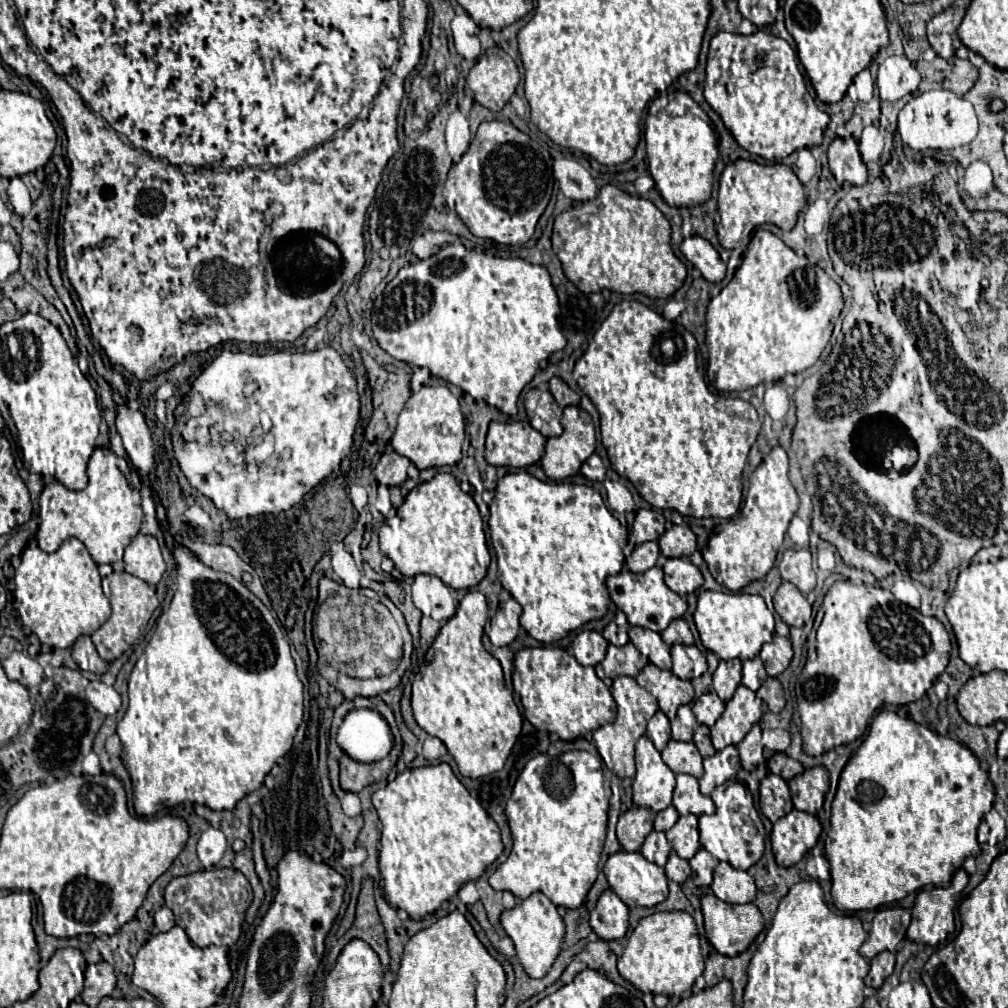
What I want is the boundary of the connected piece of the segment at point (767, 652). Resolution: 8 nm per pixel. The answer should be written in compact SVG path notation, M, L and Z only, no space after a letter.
M774 636L772 642L764 644L760 650L760 658L766 666L768 676L778 676L782 674L792 660L792 644L790 638L782 638L782 636Z

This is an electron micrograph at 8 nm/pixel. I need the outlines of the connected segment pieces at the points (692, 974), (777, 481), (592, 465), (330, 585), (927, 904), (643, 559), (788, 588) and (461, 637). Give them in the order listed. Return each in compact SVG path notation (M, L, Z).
M656 912L642 918L626 940L624 954L618 960L618 972L642 992L662 994L668 998L684 996L694 980L704 972L694 918L688 912Z
M774 448L770 456L752 472L744 508L730 520L718 524L702 550L704 562L714 580L730 592L740 592L754 580L762 580L774 566L778 548L790 520L798 512L798 494L788 480L788 456L782 448Z
M593 453L580 469L580 473L586 476L588 480L604 480L606 472L607 469L602 459L596 453Z
M322 578L318 586L318 598L320 598L320 602L324 602L324 600L326 600L326 598L328 598L329 596L336 594L338 586L340 586L340 584L336 584L334 580L330 580L330 578Z
M963 869L957 870L952 877L950 888L930 888L920 890L912 908L912 922L908 926L908 938L914 942L936 947L945 942L949 934L954 932L954 908L961 901L962 892L969 882L969 875Z
M644 542L644 544L636 546L634 552L626 558L626 566L628 566L630 572L634 572L634 574L646 572L648 568L656 566L658 556L660 556L658 544L656 544L656 542Z
M782 582L778 592L774 594L774 610L790 628L802 628L810 618L812 608L794 584Z
M478 590L468 592L456 614L440 628L412 682L412 712L418 726L446 744L466 778L502 770L522 730L522 716L506 687L502 666L482 644L486 618L486 596Z

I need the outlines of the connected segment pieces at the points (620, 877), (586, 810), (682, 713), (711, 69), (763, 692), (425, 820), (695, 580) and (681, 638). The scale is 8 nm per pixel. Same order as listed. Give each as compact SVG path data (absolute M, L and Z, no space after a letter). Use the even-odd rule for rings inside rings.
M616 852L612 854L606 864L604 864L604 874L608 878L610 888L618 894L618 898L628 906L628 908L636 908L636 906L656 906L660 902L666 900L668 896L668 888L666 888L666 874L664 868L648 862L640 852Z
M570 750L560 756L540 754L529 760L506 804L512 852L490 876L490 886L494 890L508 890L520 900L542 892L556 906L578 908L598 876L604 846L602 832L606 838L611 789L606 780L602 788L602 778L600 760L582 750Z
M680 706L676 720L672 722L672 738L674 740L682 740L682 742L690 742L692 740L692 732L696 730L698 722L694 718L694 714L690 712L688 706Z
M758 30L750 36L718 32L712 38L706 64L704 98L712 106L712 110L722 118L724 126L730 130L734 140L750 154L762 156L766 160L782 160L798 148L820 146L824 130L830 124L830 118L818 110L814 98L806 90L804 78L798 70L796 52L786 40L764 30Z
M768 678L756 692L764 702L766 706L772 710L772 712L780 712L784 708L784 692L782 692L782 684L778 682L778 678Z
M434 764L400 772L392 782L388 782L386 788L380 788L372 794L372 804L382 822L382 848L378 866L384 880L384 898L388 904L408 912L408 916L414 920L432 914L442 902L456 896L464 882L478 880L504 850L500 828L468 794L448 764Z
M676 558L664 562L664 582L680 596L688 596L704 584L700 570L688 558Z
M682 618L672 620L670 626L662 632L662 638L664 638L664 642L668 646L674 646L674 644L694 644L692 632L690 632L688 624Z

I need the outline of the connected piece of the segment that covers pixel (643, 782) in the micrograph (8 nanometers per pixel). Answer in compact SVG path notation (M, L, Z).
M642 736L636 742L636 776L632 784L634 804L660 812L672 804L674 786L674 772L662 762L652 740Z

